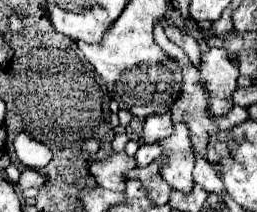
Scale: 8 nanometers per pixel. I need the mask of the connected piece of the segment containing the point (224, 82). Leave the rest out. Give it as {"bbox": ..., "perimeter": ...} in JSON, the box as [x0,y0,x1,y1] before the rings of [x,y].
{"bbox":[198,49,238,115],"perimeter":[[[208,49],[202,53],[198,73],[210,97],[210,111],[214,115],[226,115],[232,107],[232,93],[238,89],[238,63],[228,57],[226,49]]]}

